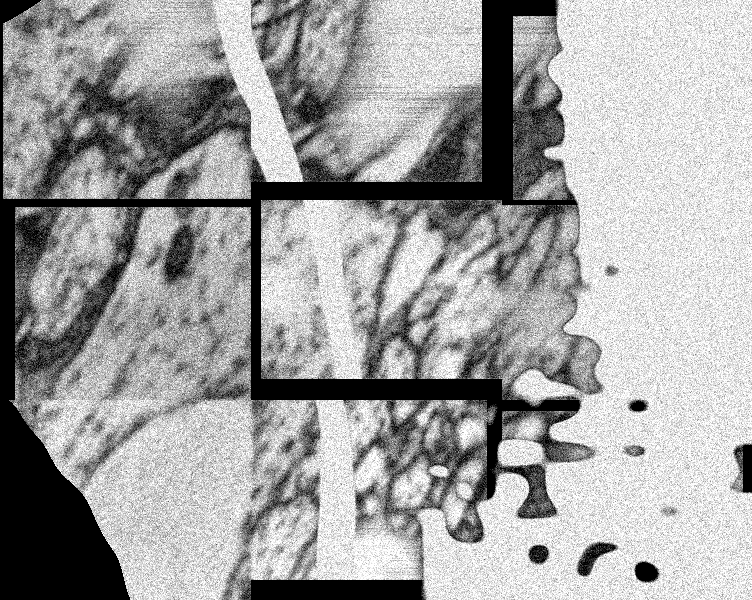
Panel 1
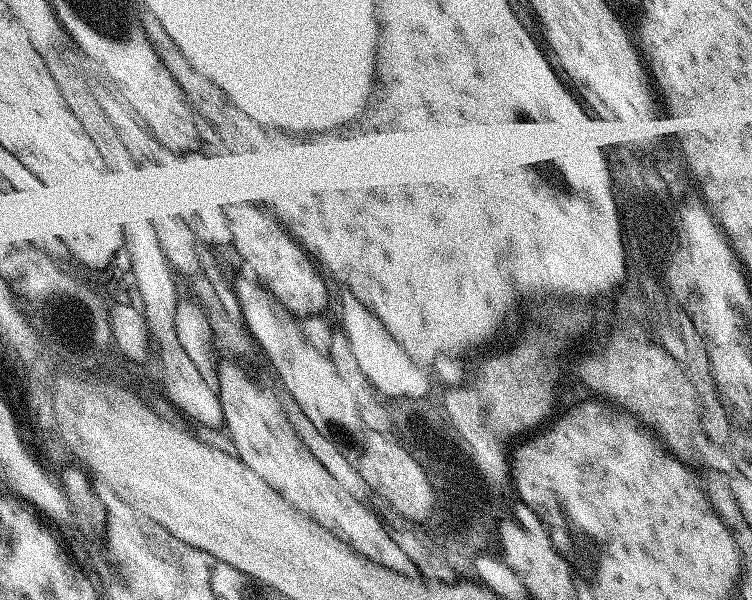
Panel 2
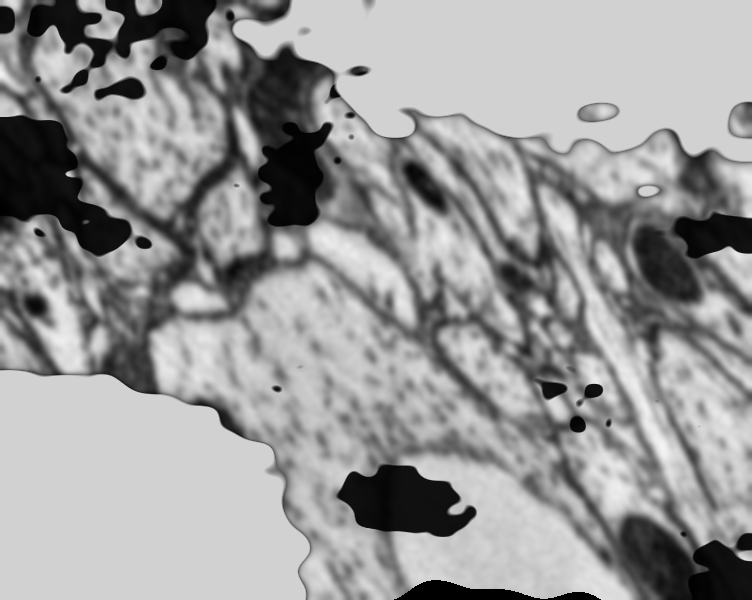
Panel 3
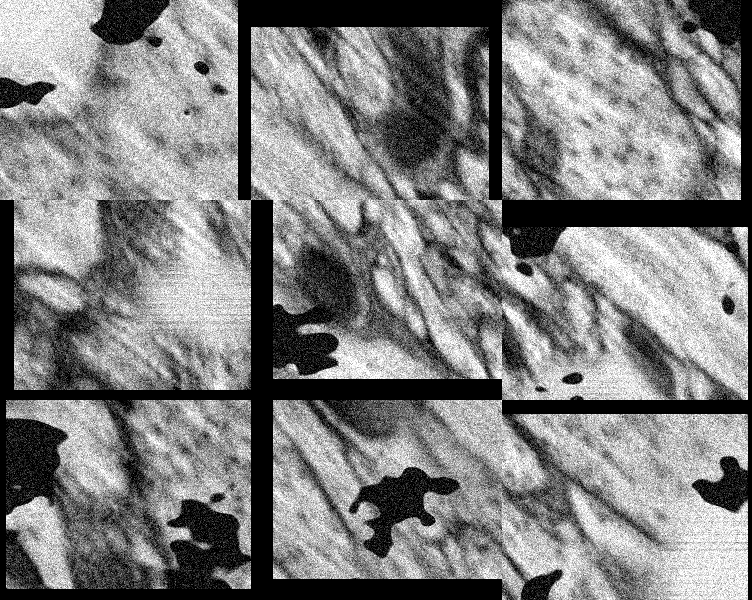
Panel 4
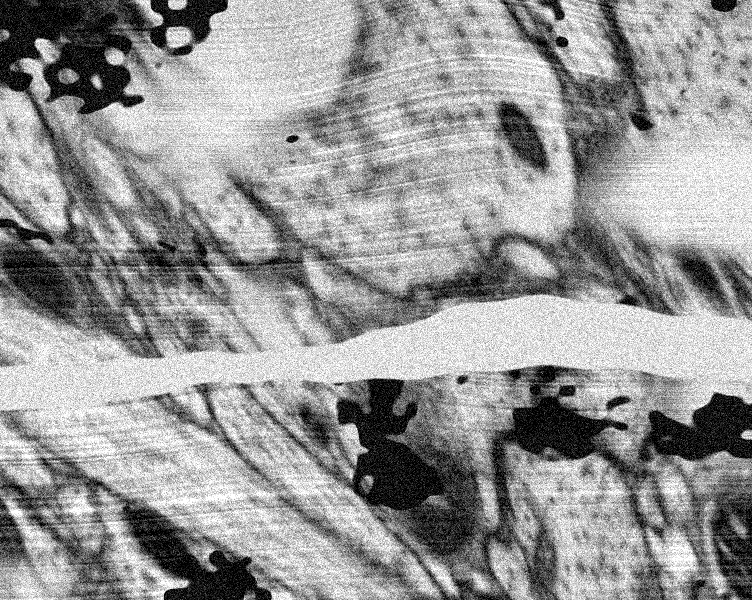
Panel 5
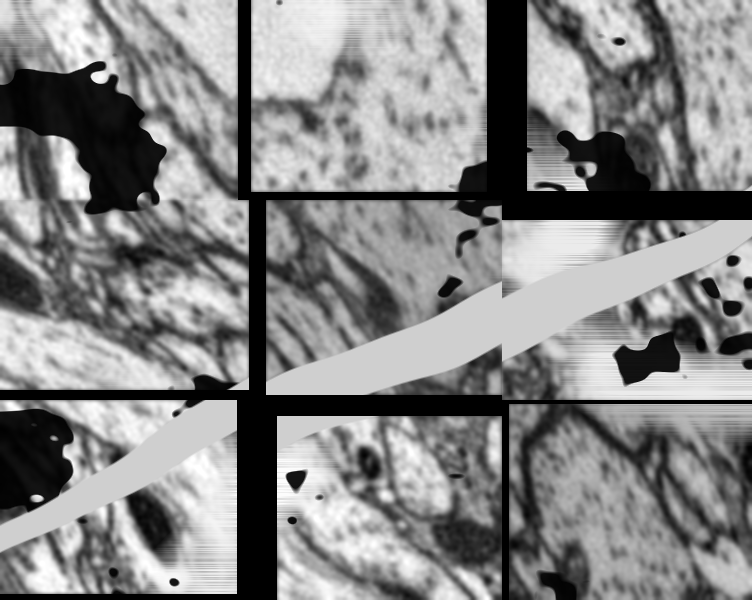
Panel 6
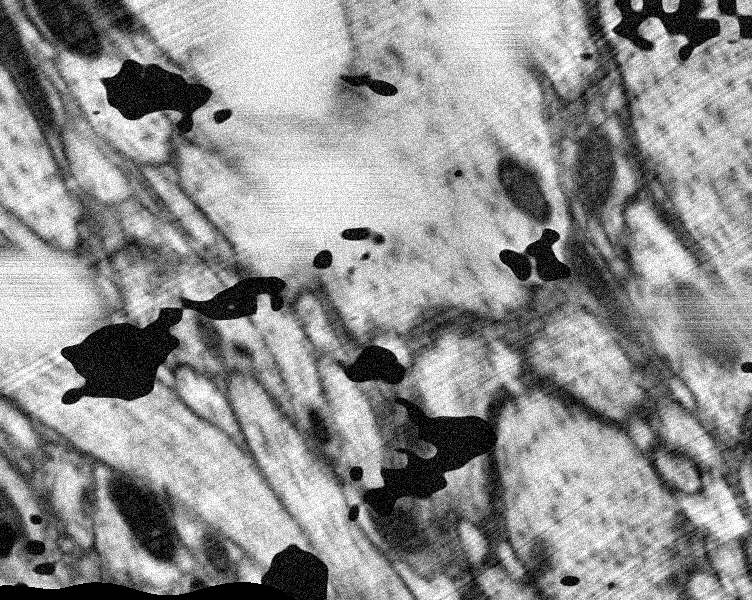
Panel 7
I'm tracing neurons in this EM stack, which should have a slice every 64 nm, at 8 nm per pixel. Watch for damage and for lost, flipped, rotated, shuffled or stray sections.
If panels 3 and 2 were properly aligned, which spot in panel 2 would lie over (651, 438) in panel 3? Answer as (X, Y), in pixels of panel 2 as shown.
(107, 125)

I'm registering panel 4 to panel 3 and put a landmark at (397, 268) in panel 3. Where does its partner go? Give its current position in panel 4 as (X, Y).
(599, 547)

